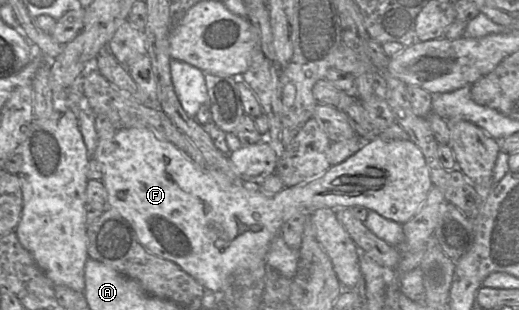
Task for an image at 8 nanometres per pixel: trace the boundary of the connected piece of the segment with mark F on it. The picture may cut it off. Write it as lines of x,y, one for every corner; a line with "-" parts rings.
127,128
116,130
112,137
107,139
99,139
95,150
94,159
96,159
103,173
102,183
107,191
107,205
118,211
118,213
128,221
133,228
137,240
150,253
169,260
178,265
182,270
191,275
205,289
215,293
221,293
228,278
238,269
255,269
266,263
267,254
272,240
281,234
283,224
293,215
300,212
312,213
318,208
343,209
353,206
361,206
368,210
376,211
386,219
393,220
400,224
409,221
419,211
420,207
427,198
430,189
433,187
429,168
425,161
422,151
411,140
388,140
382,137
376,137
370,142
364,142
362,148
355,154
347,158
340,164
331,166
320,176
306,180
301,184
284,188
272,197
264,195
259,186
249,186
241,180
231,180
225,174
214,169
199,168
194,165
181,150
169,141
159,139
155,134
147,128

